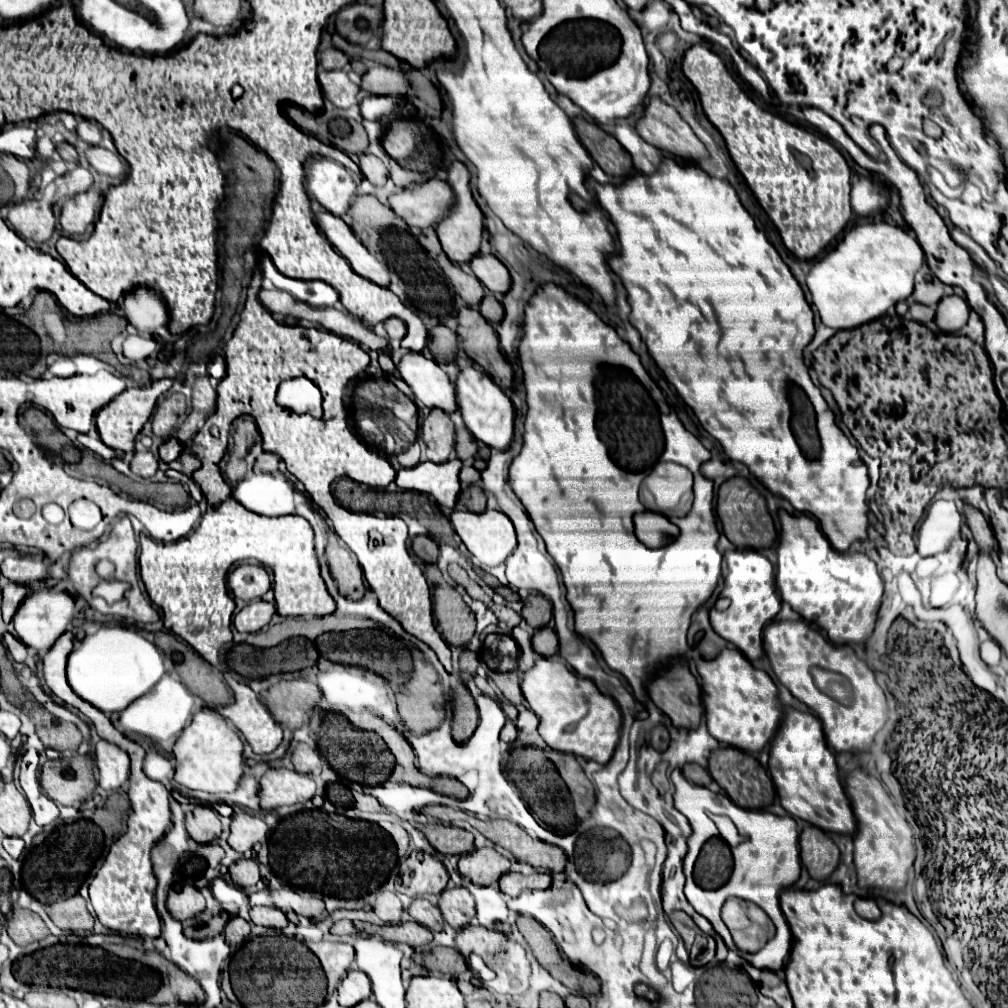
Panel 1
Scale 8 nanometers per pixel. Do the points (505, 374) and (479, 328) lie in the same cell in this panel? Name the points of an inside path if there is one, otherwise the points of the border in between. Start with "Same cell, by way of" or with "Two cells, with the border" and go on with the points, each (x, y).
Same cell, by way of (487, 351)

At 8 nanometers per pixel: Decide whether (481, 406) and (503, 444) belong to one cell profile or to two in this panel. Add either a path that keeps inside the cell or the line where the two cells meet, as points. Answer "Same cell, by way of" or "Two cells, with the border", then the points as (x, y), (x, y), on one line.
Same cell, by way of (495, 422)

